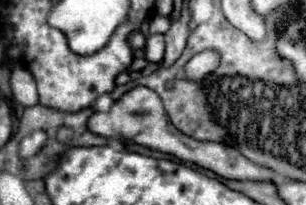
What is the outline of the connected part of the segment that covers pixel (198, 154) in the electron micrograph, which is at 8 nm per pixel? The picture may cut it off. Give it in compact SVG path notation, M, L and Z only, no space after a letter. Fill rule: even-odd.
M135 86L129 92L125 92L119 100L113 102L109 112L93 112L87 120L87 128L103 138L115 138L121 142L135 142L141 146L147 146L151 150L159 150L171 156L177 156L185 162L195 162L199 168L213 170L221 178L235 178L235 180L273 180L273 170L265 170L263 166L253 166L247 158L241 158L237 150L231 146L221 146L219 142L197 142L195 138L189 138L187 134L181 134L171 122L163 108L161 98L145 86Z

